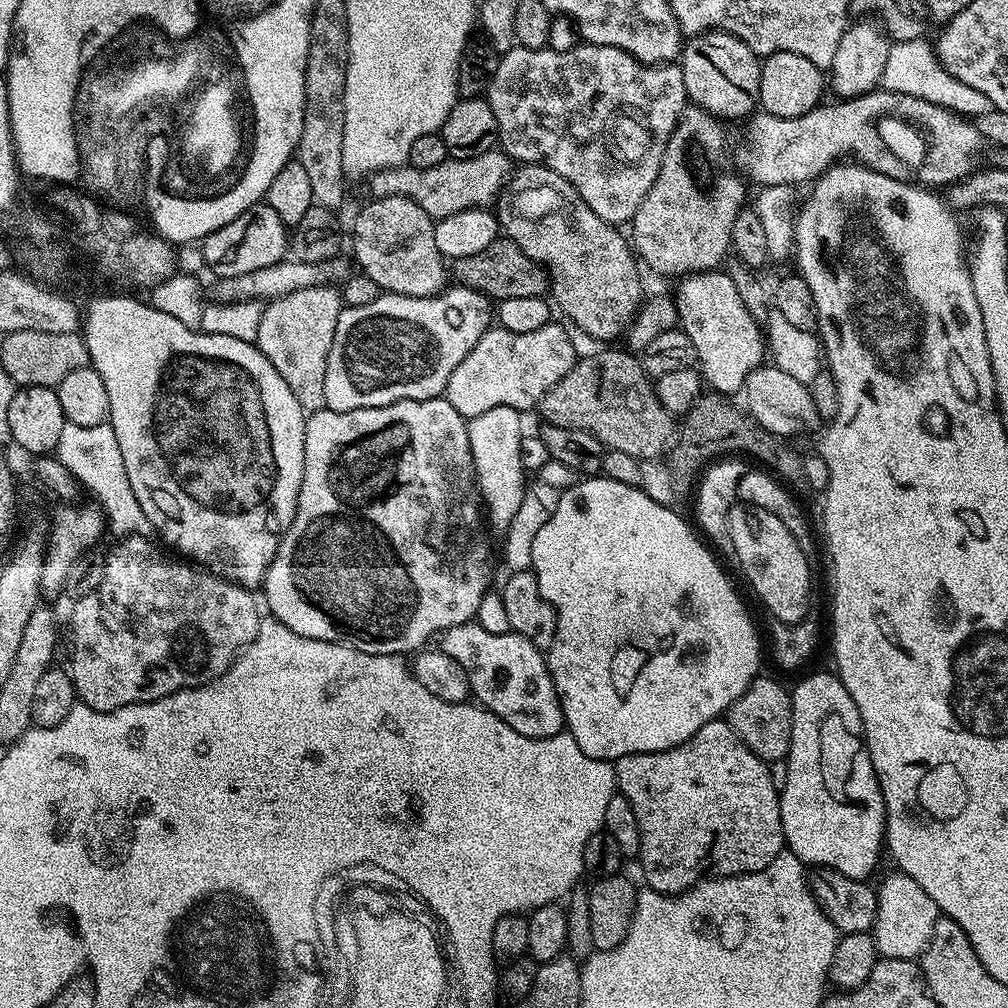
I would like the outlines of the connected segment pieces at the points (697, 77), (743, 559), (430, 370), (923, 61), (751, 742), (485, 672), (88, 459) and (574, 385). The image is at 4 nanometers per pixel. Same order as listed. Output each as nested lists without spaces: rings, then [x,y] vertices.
[[[703,32],[683,45],[678,63],[686,82],[686,94],[695,107],[704,108],[724,122],[743,121],[757,111],[762,60],[753,54],[746,42],[734,38],[729,32]]]
[[[737,503],[728,515],[727,541],[732,544],[732,552],[765,610],[781,625],[801,623],[812,600],[812,568],[808,565],[809,556],[798,546],[794,534],[782,526],[782,518],[774,518],[765,508]]]
[[[461,286],[445,287],[435,296],[381,294],[370,305],[341,307],[326,362],[324,406],[345,412],[399,400],[437,399],[454,374],[454,366],[474,350],[493,320],[493,301]]]
[[[921,38],[918,40],[898,40],[888,49],[886,70],[882,70],[880,87],[887,92],[898,94],[914,94],[914,98],[926,98],[930,102],[940,104],[944,108],[960,113],[966,118],[979,118],[993,111],[990,98],[986,94],[978,94],[970,90],[962,82],[958,82],[936,59],[929,41]]]
[[[761,675],[752,681],[726,713],[728,725],[738,734],[738,738],[758,758],[765,762],[783,760],[790,750],[792,741],[792,694],[776,680]]]
[[[478,623],[447,628],[442,634],[442,651],[450,654],[454,662],[466,670],[470,678],[470,690],[483,707],[502,722],[506,722],[518,734],[538,738],[550,738],[565,731],[564,711],[548,669],[545,653],[516,632],[489,634]]]
[[[65,421],[55,455],[87,491],[93,490],[97,497],[94,498],[107,520],[107,527],[110,532],[113,531],[117,535],[116,537],[148,536],[151,533],[149,519],[142,513],[134,490],[130,486],[126,466],[122,463],[122,450],[119,449],[118,438],[115,437],[111,424],[77,426]]]
[[[627,350],[581,355],[576,365],[558,382],[554,382],[554,386],[550,386],[548,393],[541,398],[539,412],[544,424],[586,430],[586,434],[594,434],[605,449],[630,454],[639,461],[663,457],[678,435],[677,421],[672,421],[675,420],[673,413],[665,409],[656,396],[653,381],[646,375],[643,363]]]

